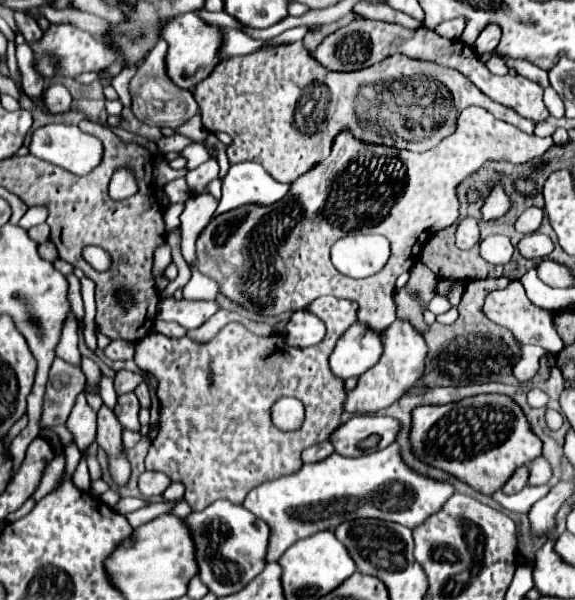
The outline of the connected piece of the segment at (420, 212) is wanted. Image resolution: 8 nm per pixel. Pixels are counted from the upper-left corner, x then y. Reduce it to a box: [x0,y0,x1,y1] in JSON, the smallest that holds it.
[195,107,551,331]

